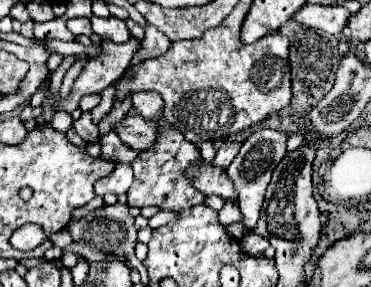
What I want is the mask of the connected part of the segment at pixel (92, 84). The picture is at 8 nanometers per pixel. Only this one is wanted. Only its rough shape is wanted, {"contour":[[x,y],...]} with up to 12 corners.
{"contour":[[100,42],[54,110],[74,112],[82,96],[100,94],[120,78],[140,42]]}

